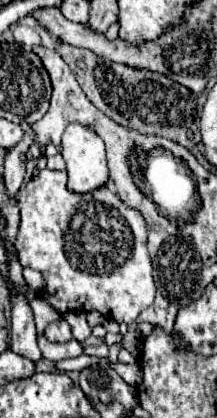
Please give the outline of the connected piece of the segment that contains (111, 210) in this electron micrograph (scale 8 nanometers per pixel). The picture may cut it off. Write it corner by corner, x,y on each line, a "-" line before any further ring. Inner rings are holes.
42,169
38,177
30,179
26,187
18,191
16,201
20,207
20,231
16,239
16,251
22,265
28,265
42,273
46,281
44,289
40,291
42,299
50,303
58,313
96,309
102,315
108,315
110,319
114,319
116,323
136,325
140,311
150,307
154,299
152,261
146,247
148,225
140,215
140,211
124,203
110,189
110,185
98,187
96,191
90,191
90,193
68,191
66,173
50,171
50,169
-
98,255
106,255
106,259
98,261
96,259

